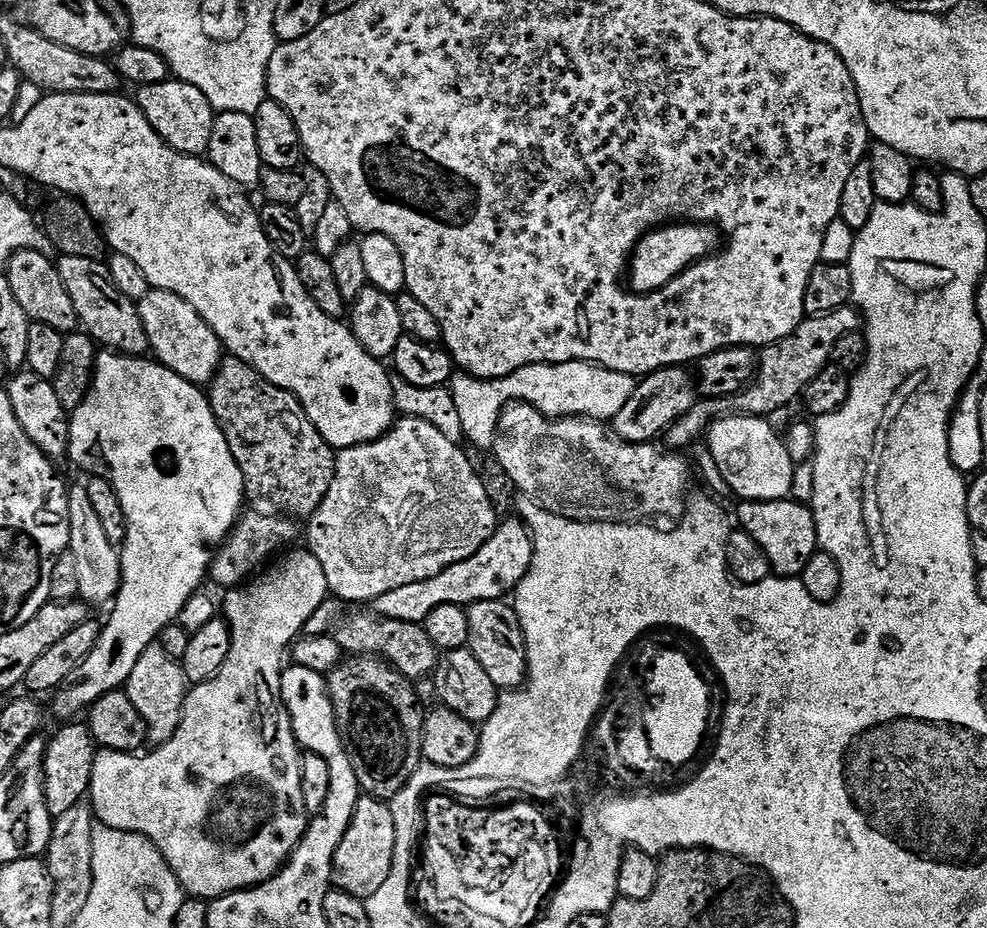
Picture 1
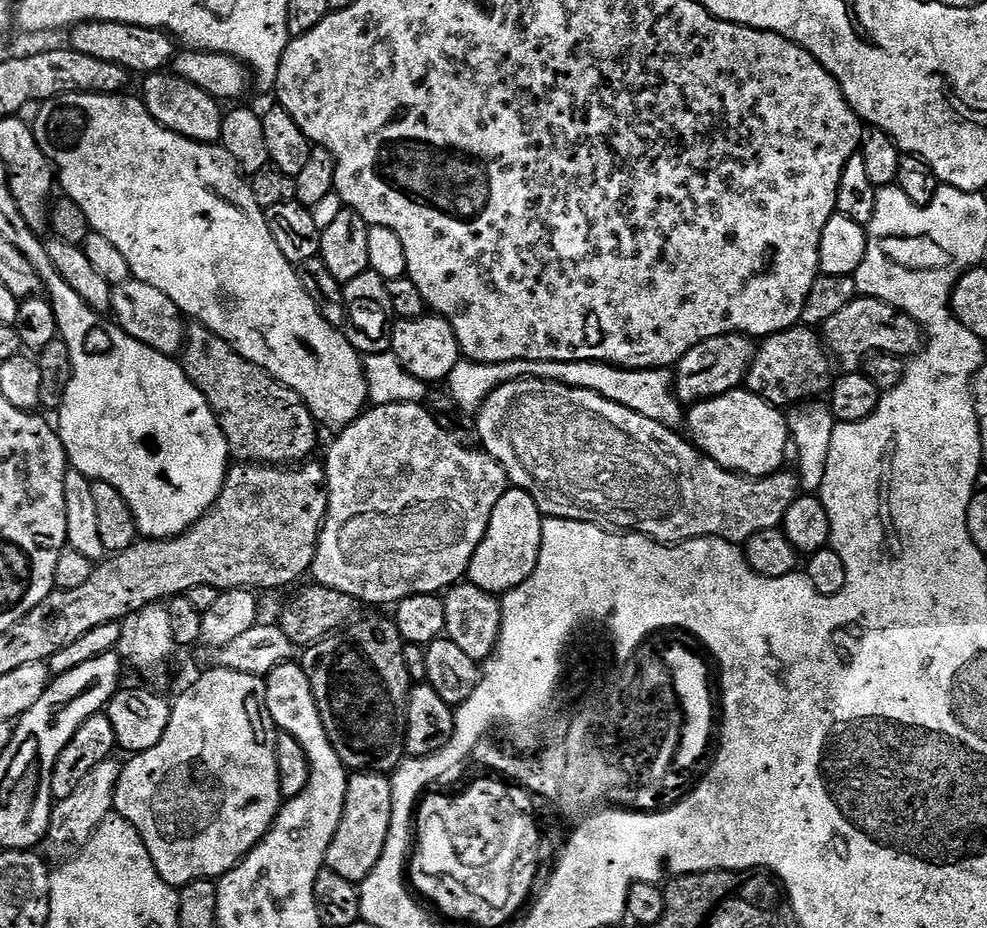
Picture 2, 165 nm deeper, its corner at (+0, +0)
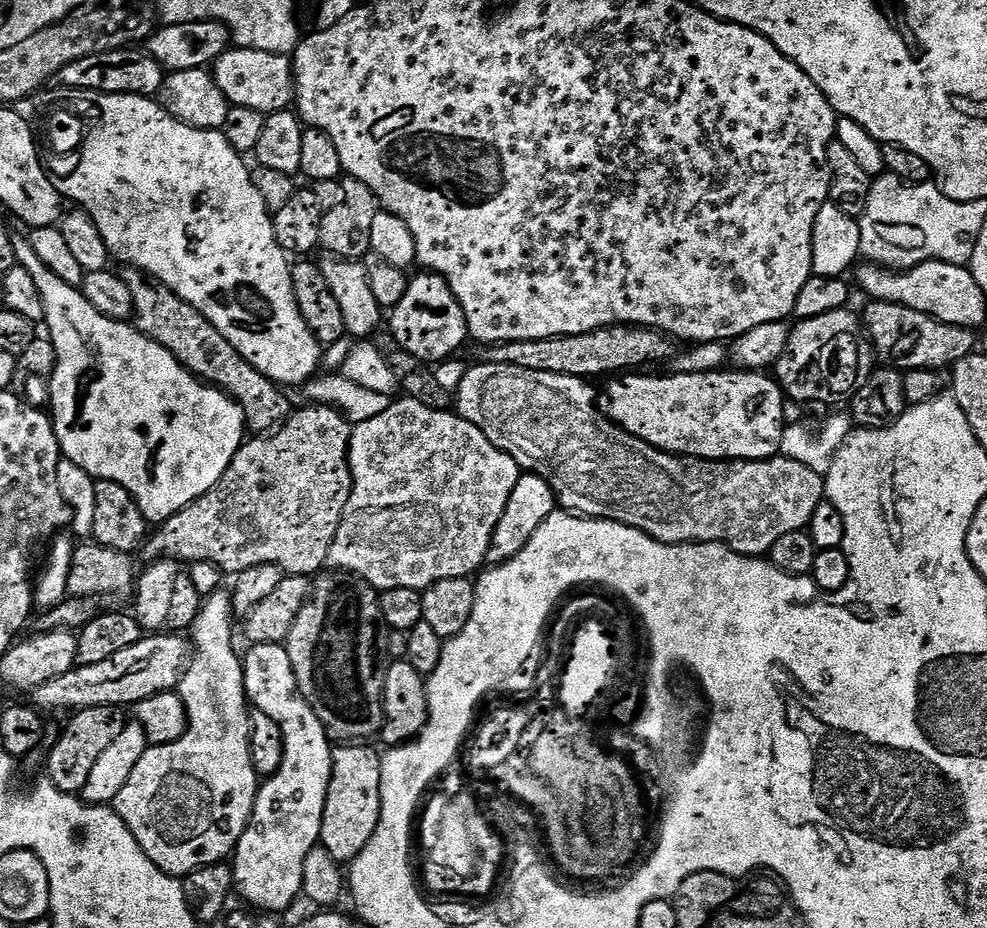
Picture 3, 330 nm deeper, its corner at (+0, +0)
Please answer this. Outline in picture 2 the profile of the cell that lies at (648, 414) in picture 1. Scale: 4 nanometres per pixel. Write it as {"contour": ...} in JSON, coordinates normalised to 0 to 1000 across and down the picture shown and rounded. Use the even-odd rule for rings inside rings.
{"contour":[[[741,358],[738,362],[715,364],[683,393],[683,427],[693,438],[710,435],[737,422],[745,422],[758,408],[758,395],[766,384],[767,372],[759,363]]]}

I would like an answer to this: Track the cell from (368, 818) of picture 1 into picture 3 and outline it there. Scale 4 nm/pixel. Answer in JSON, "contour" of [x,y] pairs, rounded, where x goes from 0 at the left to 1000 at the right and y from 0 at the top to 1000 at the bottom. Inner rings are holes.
{"contour":[[[349,800],[336,807],[336,837],[334,838],[334,847],[330,856],[330,869],[326,873],[326,894],[324,895],[323,913],[334,916],[334,921],[340,926],[345,933],[356,932],[363,925],[363,920],[367,920],[367,916],[371,916],[371,907],[375,907],[375,903],[379,903],[379,894],[383,894],[383,881],[387,873],[387,815],[383,809],[373,806],[369,800]]]}

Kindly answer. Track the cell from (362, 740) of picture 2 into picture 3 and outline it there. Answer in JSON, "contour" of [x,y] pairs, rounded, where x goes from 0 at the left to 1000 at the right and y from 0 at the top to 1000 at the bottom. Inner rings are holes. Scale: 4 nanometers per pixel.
{"contour":[[[343,614],[333,615],[333,621],[325,620],[316,630],[316,641],[313,642],[298,675],[294,679],[290,691],[290,697],[294,705],[294,718],[298,718],[298,731],[302,735],[305,748],[310,752],[310,756],[318,765],[318,769],[326,778],[326,782],[332,789],[332,796],[336,800],[373,800],[378,795],[384,794],[389,784],[389,731],[387,720],[381,717],[381,689],[385,681],[381,676],[386,676],[385,666],[385,638],[372,629],[366,621],[358,621],[355,616],[345,616]]]}

